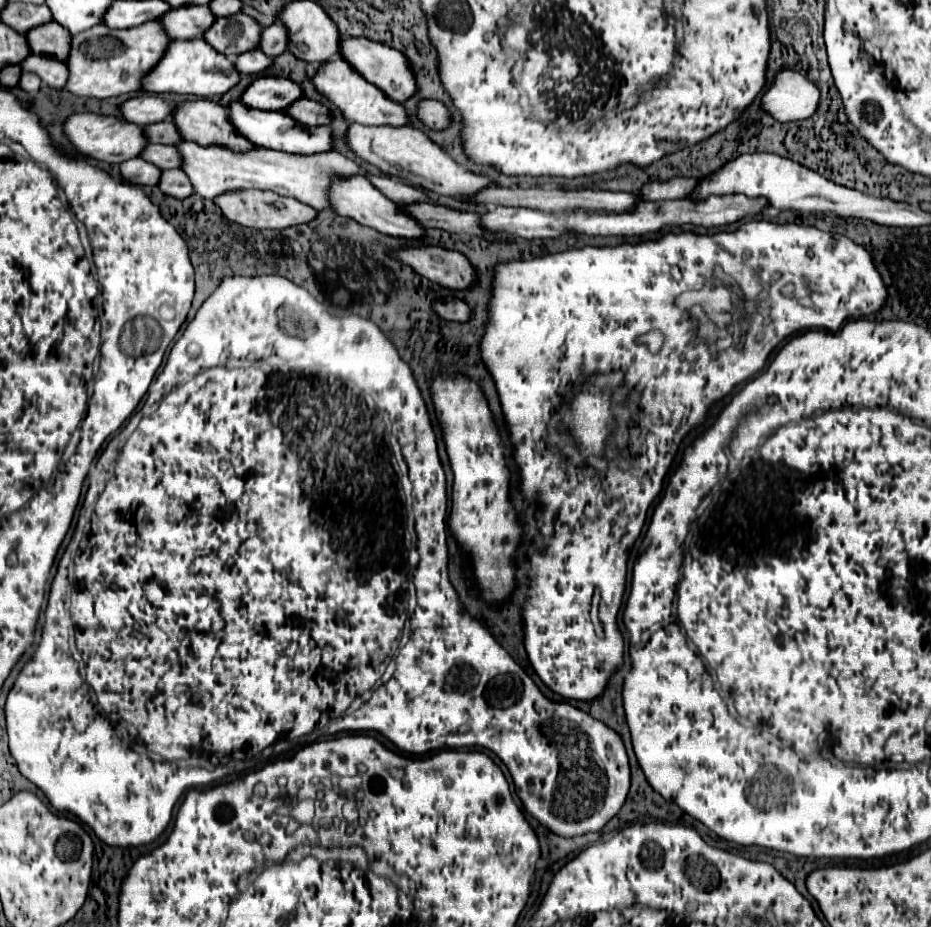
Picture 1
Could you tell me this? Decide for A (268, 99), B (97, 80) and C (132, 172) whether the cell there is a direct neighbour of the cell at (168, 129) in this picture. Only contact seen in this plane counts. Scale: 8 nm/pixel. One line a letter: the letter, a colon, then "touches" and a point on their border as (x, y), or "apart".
A: apart
B: apart
C: apart

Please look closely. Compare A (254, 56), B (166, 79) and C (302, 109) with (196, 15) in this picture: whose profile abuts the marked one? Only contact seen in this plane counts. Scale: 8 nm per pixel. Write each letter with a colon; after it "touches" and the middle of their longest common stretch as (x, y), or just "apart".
A: apart
B: touches (186, 39)
C: apart

